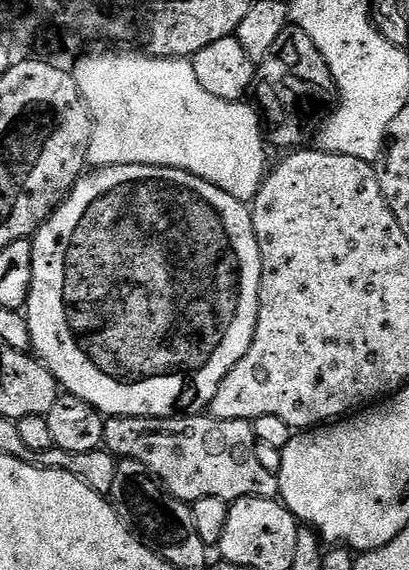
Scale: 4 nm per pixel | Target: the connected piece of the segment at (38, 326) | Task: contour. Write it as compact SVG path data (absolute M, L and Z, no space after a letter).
M111 164L109 168L87 171L82 179L74 183L74 189L62 201L62 205L34 233L32 243L32 282L24 315L30 331L33 355L46 365L63 393L83 400L103 417L169 420L176 416L205 413L220 382L224 382L236 362L248 354L248 346L252 346L258 317L262 263L250 208L207 180L201 180L184 170L157 168L151 164Z

